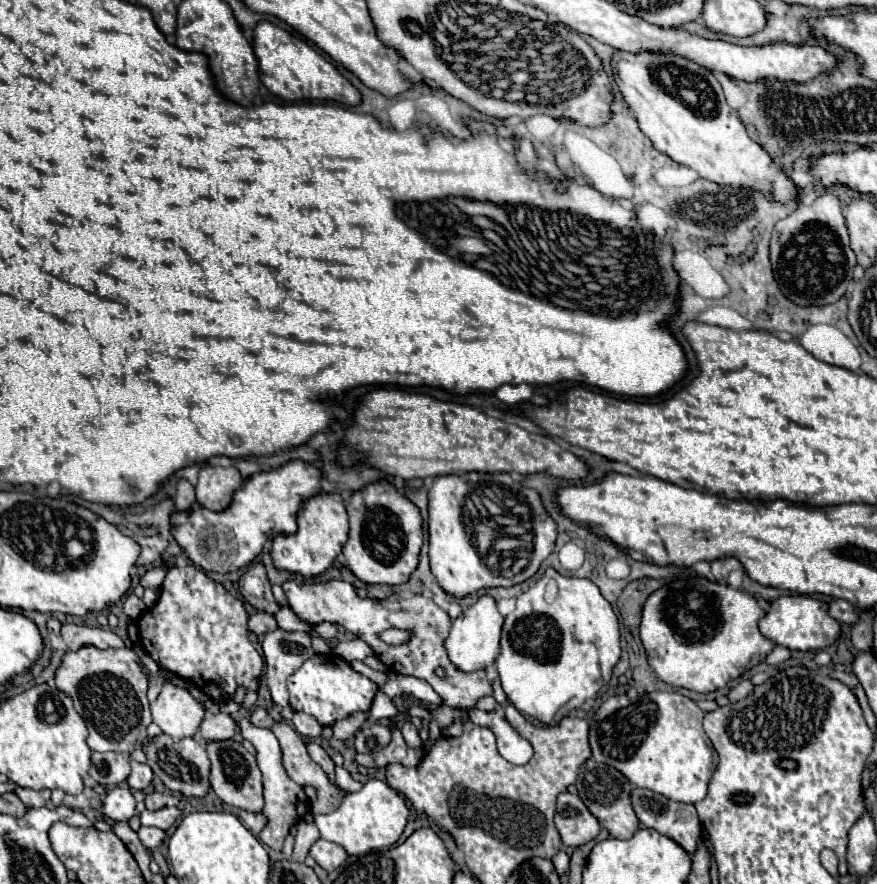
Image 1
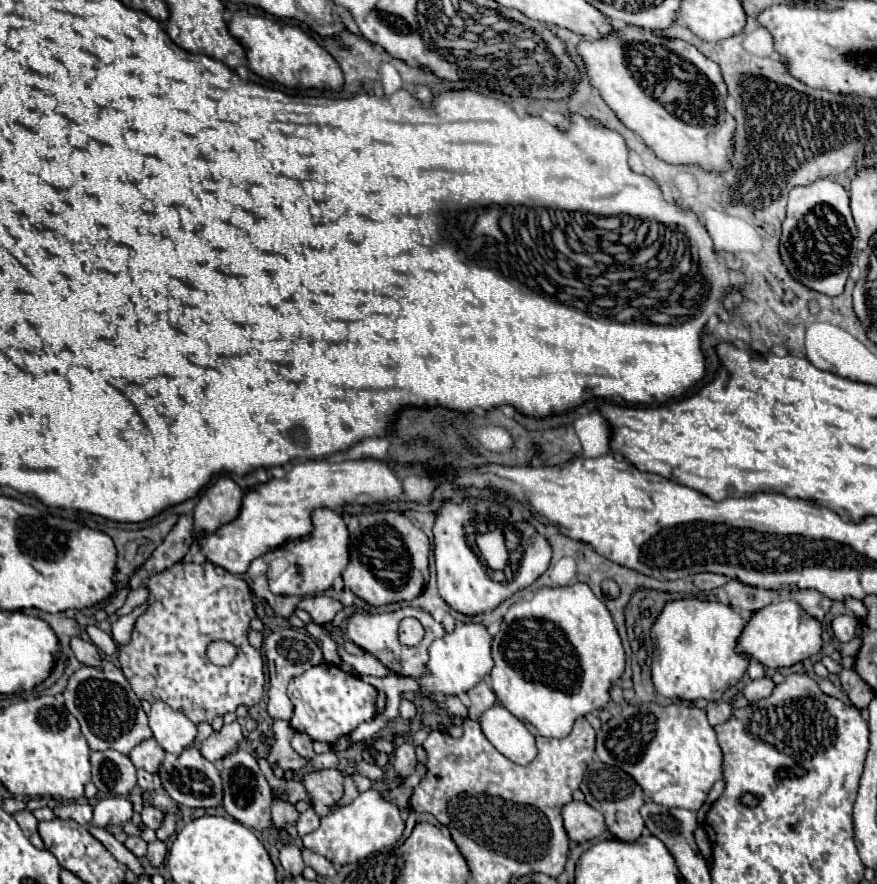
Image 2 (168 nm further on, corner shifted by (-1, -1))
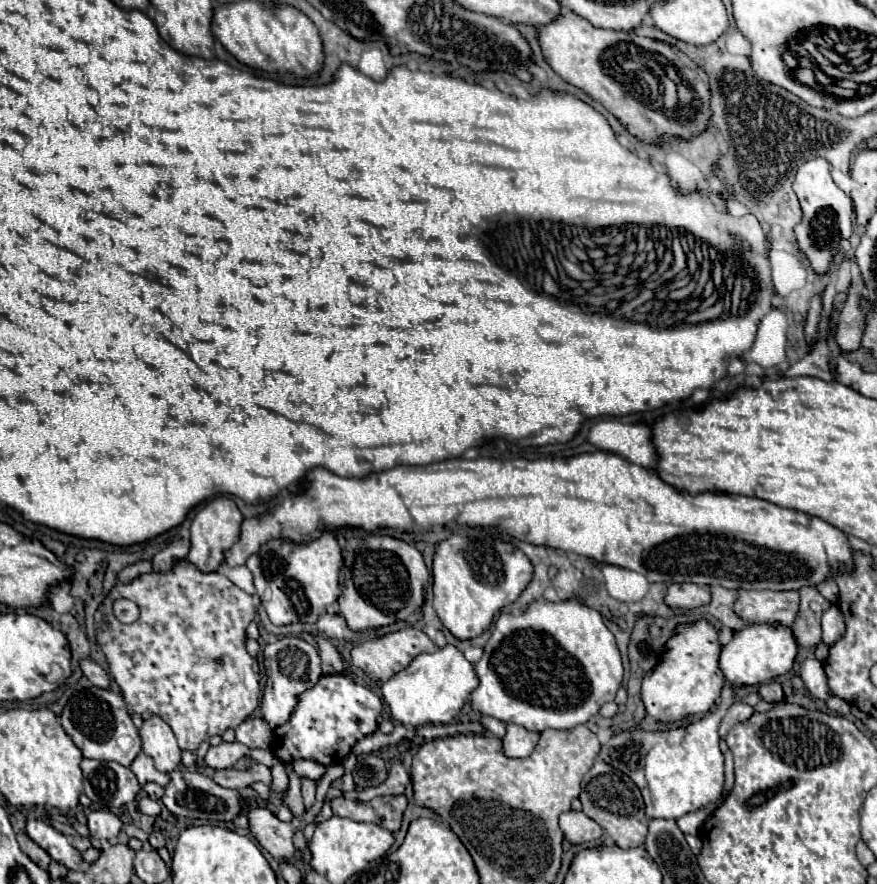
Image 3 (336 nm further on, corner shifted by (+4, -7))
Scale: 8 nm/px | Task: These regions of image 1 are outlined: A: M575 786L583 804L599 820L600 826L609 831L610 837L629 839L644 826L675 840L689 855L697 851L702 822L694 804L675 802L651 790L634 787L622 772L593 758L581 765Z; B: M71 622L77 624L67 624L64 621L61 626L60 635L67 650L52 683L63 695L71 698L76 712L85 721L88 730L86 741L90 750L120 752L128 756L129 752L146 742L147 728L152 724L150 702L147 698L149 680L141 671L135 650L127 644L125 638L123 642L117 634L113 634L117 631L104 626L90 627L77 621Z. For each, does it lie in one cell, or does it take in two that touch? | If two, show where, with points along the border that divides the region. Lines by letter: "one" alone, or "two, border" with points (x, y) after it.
A: two, border (634, 787), (630, 794), (630, 804), (641, 825)
B: two, border (128, 645), (106, 648), (83, 645), (74, 651), (67, 650)

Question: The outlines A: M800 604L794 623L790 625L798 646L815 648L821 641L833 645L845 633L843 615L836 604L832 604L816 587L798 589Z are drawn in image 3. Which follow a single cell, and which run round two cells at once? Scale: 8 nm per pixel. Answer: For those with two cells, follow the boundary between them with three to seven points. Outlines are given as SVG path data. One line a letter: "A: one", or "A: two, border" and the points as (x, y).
A: two, border (832, 604), (820, 617), (822, 640)

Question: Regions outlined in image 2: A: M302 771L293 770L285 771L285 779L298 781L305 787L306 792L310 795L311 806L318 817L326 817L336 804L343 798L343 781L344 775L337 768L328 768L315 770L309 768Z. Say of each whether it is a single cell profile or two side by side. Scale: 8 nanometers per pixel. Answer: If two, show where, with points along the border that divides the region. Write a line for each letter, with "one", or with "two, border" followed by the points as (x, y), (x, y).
A: one

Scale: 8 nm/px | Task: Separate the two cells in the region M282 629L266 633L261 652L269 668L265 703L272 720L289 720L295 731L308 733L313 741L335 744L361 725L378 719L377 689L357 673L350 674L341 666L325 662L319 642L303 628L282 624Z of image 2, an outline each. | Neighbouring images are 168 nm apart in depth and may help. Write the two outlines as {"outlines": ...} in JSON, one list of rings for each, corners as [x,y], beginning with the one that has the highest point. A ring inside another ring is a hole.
{"outlines":[[[[282,624],[282,629],[272,631],[270,635],[266,633],[263,638],[261,652],[266,657],[267,667],[269,668],[269,683],[266,687],[265,703],[268,699],[268,711],[265,712],[272,720],[290,720],[293,716],[293,706],[287,694],[288,682],[293,677],[305,673],[307,669],[325,662],[323,653],[319,647],[319,642],[314,640],[303,628],[298,629]]],[[[323,662],[307,669],[305,673],[293,677],[287,686],[287,694],[292,702],[293,716],[290,724],[295,731],[308,733],[313,741],[335,744],[361,725],[378,719],[377,689],[357,673],[350,674],[341,666]]]]}

